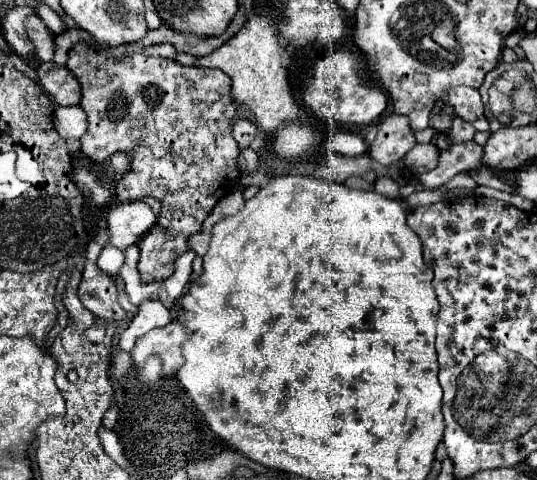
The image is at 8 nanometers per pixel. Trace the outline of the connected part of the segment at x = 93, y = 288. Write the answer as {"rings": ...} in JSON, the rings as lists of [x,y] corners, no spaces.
{"rings":[[[108,229],[98,231],[96,237],[92,239],[92,243],[88,245],[84,275],[82,275],[82,281],[78,287],[78,297],[80,297],[82,305],[88,311],[92,311],[96,317],[114,321],[114,323],[122,323],[128,319],[128,313],[118,303],[116,285],[112,283],[110,275],[100,271],[96,265],[96,259],[106,245],[108,245]]]}

